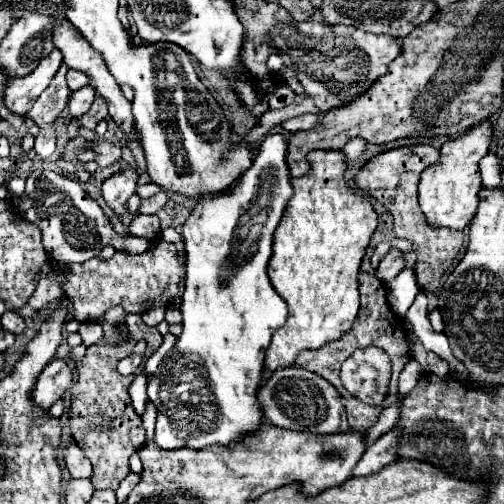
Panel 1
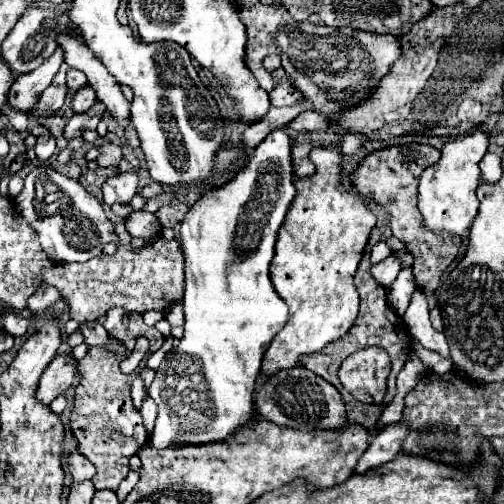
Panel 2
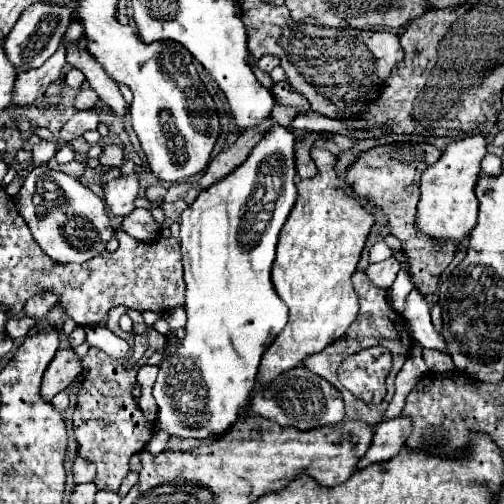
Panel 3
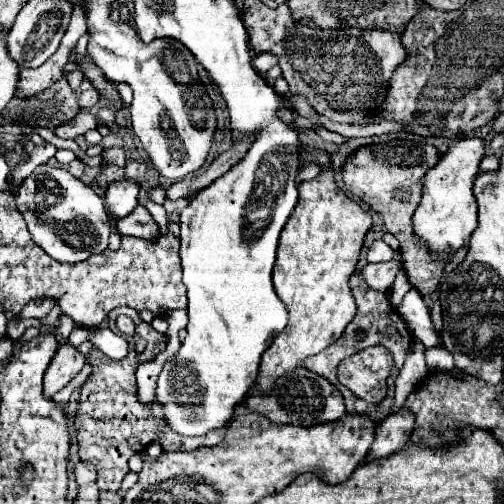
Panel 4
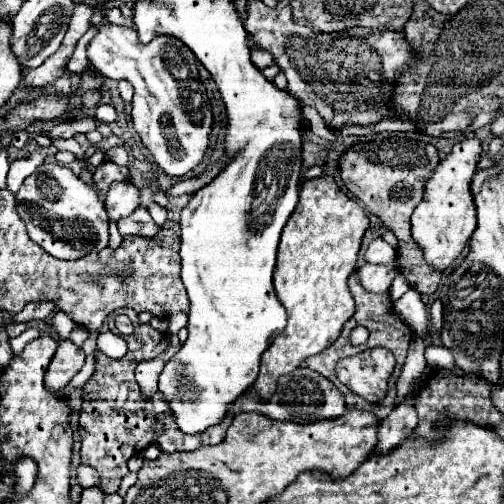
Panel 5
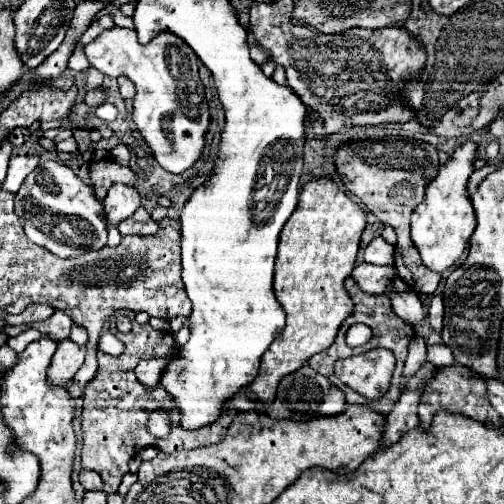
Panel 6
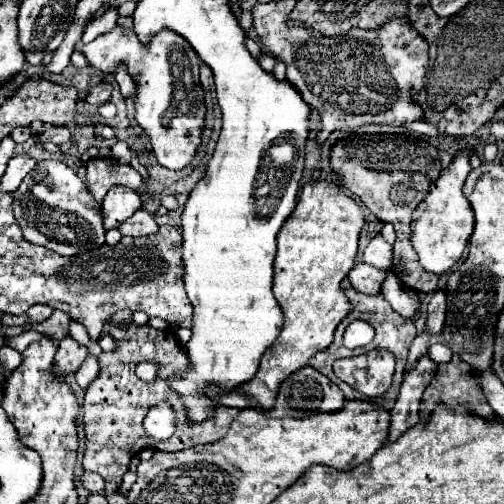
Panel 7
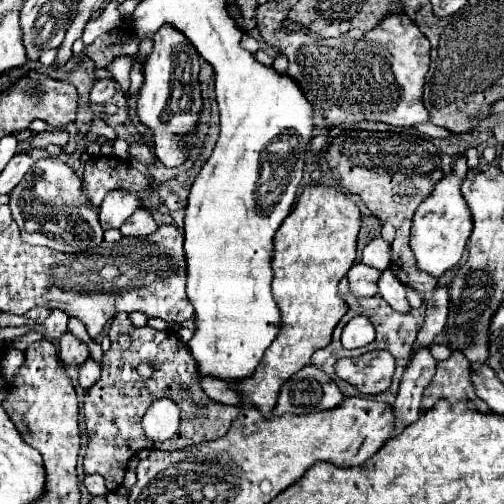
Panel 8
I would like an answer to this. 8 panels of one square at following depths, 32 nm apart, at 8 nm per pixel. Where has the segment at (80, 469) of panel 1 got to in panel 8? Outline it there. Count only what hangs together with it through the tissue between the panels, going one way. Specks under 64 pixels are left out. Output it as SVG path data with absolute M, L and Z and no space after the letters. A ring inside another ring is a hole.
M98 474L86 476L86 478L84 478L84 486L86 486L86 490L88 490L92 496L102 496L102 498L108 496L108 488L106 488L106 484L104 484L104 478L100 478Z

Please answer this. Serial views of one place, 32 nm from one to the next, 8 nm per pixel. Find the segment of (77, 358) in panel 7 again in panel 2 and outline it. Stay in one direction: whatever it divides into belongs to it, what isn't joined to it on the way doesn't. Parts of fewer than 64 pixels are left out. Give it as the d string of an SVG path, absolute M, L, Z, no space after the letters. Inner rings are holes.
M58 354L40 378L40 386L36 396L40 396L42 404L50 404L58 394L66 392L78 374L78 360L72 354Z

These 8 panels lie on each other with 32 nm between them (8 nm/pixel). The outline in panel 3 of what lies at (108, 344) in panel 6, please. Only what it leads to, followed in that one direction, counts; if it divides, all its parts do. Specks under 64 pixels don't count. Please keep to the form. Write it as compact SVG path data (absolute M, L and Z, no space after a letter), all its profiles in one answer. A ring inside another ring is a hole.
M90 326L86 328L86 342L90 346L96 346L100 350L104 350L108 356L114 356L114 358L128 358L128 352L130 352L130 346L124 338L116 336L114 332L110 332L108 328L104 326Z

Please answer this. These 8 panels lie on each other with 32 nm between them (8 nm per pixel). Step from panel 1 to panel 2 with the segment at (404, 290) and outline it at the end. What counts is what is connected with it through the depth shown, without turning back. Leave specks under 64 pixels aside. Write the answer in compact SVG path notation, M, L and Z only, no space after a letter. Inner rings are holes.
M402 268L398 278L394 280L394 284L388 288L388 302L390 302L390 306L394 308L396 314L400 314L400 316L404 314L414 290L416 290L416 284L414 284L412 270Z

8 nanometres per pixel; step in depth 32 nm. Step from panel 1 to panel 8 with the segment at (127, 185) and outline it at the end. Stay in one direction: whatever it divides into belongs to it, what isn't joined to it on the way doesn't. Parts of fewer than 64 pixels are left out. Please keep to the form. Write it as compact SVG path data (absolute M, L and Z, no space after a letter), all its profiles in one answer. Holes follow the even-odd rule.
M108 192L104 202L100 204L100 226L102 230L120 228L124 220L138 208L134 196L128 196L128 192Z

